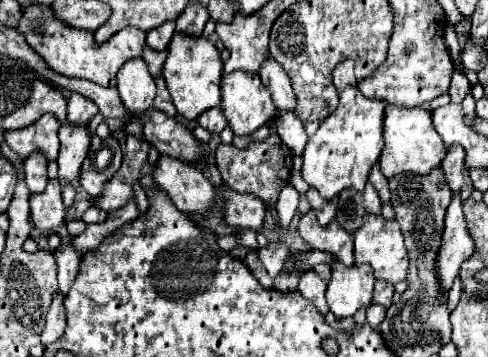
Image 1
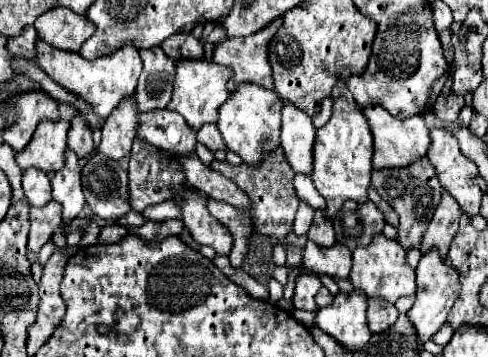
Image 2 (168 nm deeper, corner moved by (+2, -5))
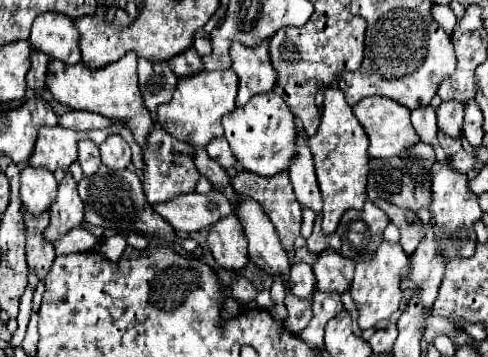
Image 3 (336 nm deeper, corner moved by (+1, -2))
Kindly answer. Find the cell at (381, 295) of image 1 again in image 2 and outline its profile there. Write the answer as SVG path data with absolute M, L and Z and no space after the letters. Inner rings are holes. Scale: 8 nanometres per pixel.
M370 299L368 307L368 327L372 333L386 331L392 323L396 323L398 311L394 305L390 305L384 299Z

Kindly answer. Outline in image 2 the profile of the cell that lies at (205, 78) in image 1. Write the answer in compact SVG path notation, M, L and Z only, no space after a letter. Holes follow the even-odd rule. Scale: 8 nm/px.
M202 57L202 59L176 61L174 91L172 91L172 99L168 103L168 109L180 113L194 131L198 131L206 123L216 123L218 121L218 109L230 95L226 89L226 81L230 75L232 75L232 69L218 65L212 59Z

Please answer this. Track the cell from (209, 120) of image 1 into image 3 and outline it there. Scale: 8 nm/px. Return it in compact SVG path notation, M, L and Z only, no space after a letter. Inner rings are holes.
M215 138L207 146L207 152L221 166L225 166L225 168L233 168L235 166L235 156L233 156L233 152L231 152L231 148L229 148L229 144L227 144L225 138Z

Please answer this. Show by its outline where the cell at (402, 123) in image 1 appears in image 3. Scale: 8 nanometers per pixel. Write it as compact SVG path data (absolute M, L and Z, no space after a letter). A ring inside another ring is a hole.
M367 96L361 102L353 106L353 114L365 128L369 136L369 156L371 158L389 158L393 154L399 154L401 150L413 146L413 142L419 142L419 136L409 120L409 108L401 106L399 102L393 102L385 96Z

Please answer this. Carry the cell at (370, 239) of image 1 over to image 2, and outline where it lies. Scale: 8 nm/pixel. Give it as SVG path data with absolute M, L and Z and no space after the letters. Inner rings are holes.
M382 233L372 237L368 245L354 249L350 281L354 289L362 289L368 297L382 297L388 303L396 303L398 297L414 295L416 291L416 277L414 269L406 263L406 251L394 239L386 239Z

